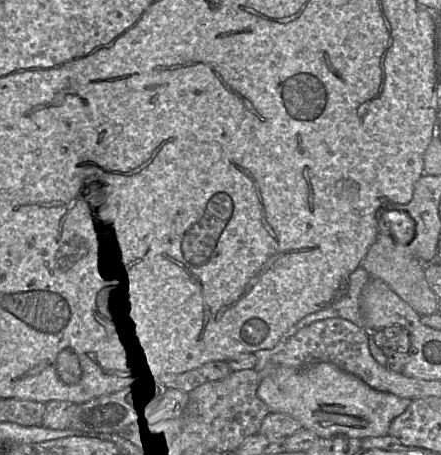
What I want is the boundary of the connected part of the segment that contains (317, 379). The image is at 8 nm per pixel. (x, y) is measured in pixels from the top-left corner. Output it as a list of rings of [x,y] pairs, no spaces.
[[[321,362],[304,368],[278,367],[262,378],[258,388],[258,397],[268,406],[270,413],[285,413],[301,422],[304,429],[309,429],[321,438],[347,435],[358,439],[383,437],[389,434],[392,421],[406,411],[412,400],[401,398],[391,393],[380,392],[371,388],[361,378]]]

